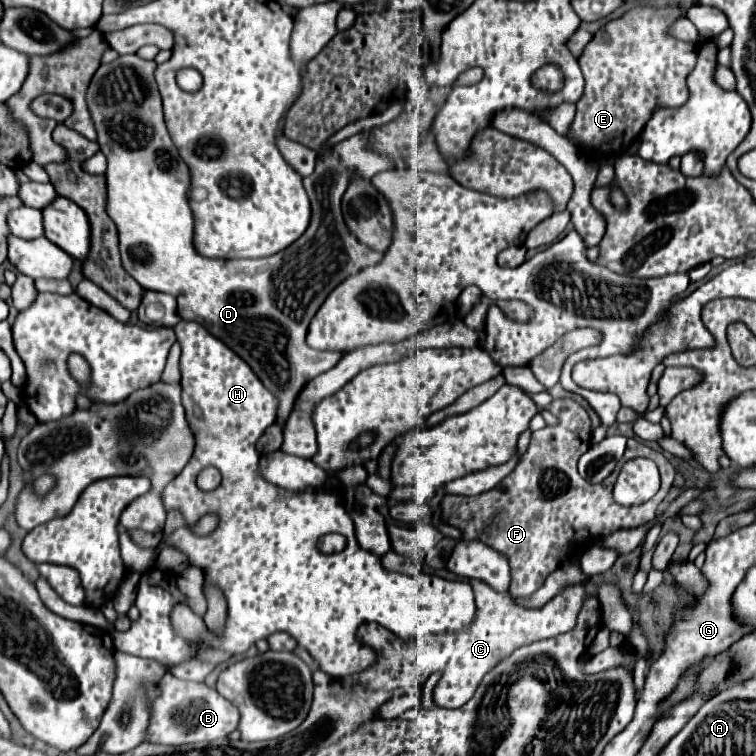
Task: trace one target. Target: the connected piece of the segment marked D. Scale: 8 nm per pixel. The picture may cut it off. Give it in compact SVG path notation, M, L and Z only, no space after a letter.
M127 55L115 63L101 65L93 75L93 81L87 91L87 105L97 129L97 143L107 157L107 213L119 229L119 247L123 267L131 277L145 289L163 291L177 299L179 315L187 321L197 321L213 337L219 337L227 347L231 347L247 365L261 375L261 383L279 397L277 417L287 417L293 409L293 401L299 391L319 373L335 367L341 359L341 353L335 351L315 351L305 343L307 325L313 313L323 305L327 295L349 275L357 273L363 267L375 265L379 253L367 249L359 243L353 233L347 229L341 213L341 197L347 189L347 181L353 175L363 175L371 179L371 173L405 167L407 163L399 157L387 157L375 151L369 145L369 133L357 133L341 143L329 155L319 157L317 169L309 175L303 185L311 199L311 223L309 229L283 253L273 255L273 279L271 279L271 259L209 259L197 253L193 245L195 235L195 217L189 207L189 185L191 171L181 159L171 135L165 127L161 93L155 81L155 61L139 59L137 55Z

